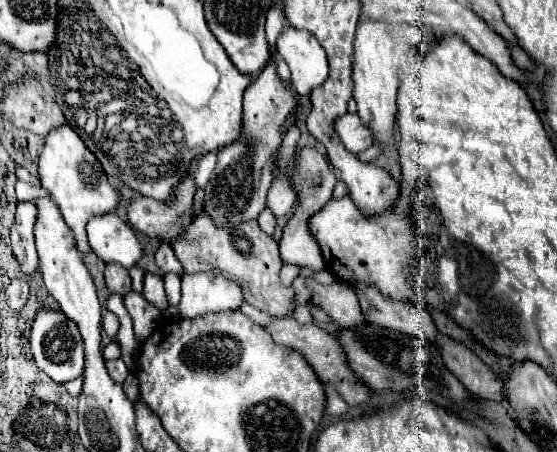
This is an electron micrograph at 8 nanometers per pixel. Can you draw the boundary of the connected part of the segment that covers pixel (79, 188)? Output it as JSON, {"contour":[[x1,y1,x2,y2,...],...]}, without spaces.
{"contour":[[60,126,58,130,52,130,48,134,46,146,40,152,38,160,38,174,42,180,42,188,46,188,52,194,64,216,64,222,74,232,78,250,82,254,90,254,92,250,86,238,86,224,94,216,114,212,116,206,120,204,120,192,110,186,96,156,86,148,86,144,70,126]]}

